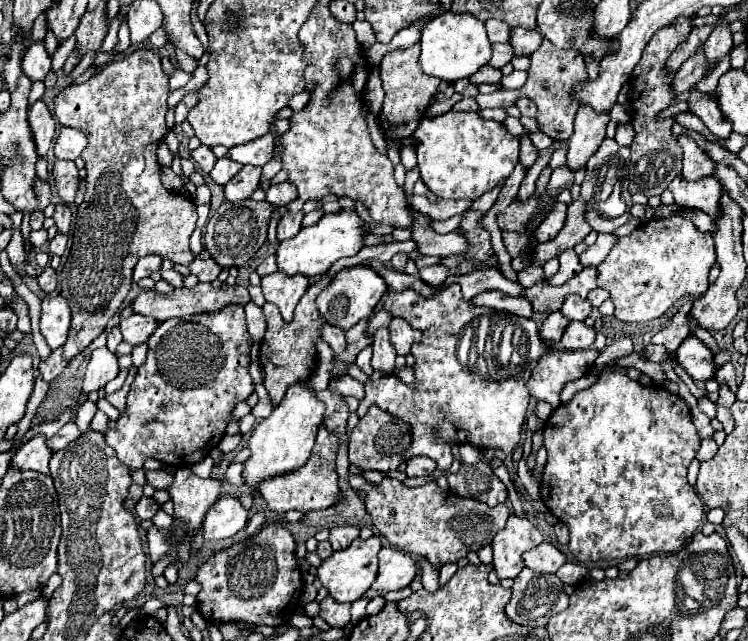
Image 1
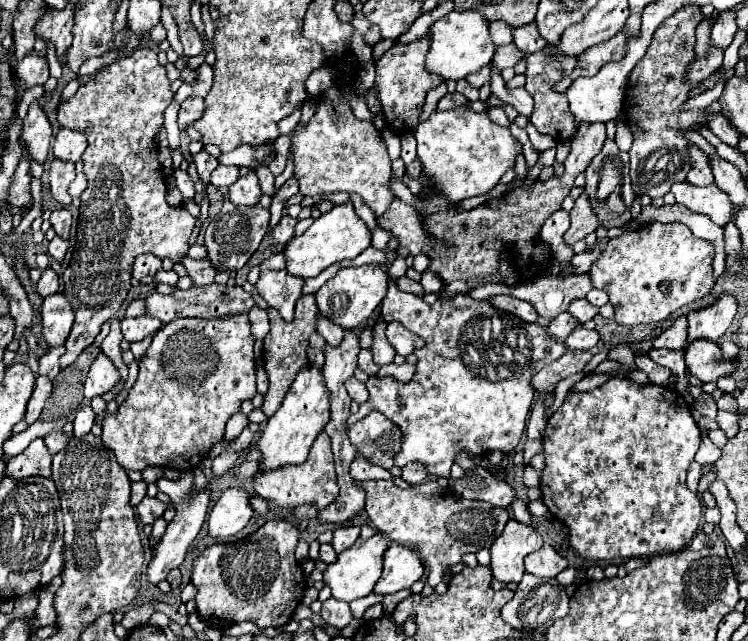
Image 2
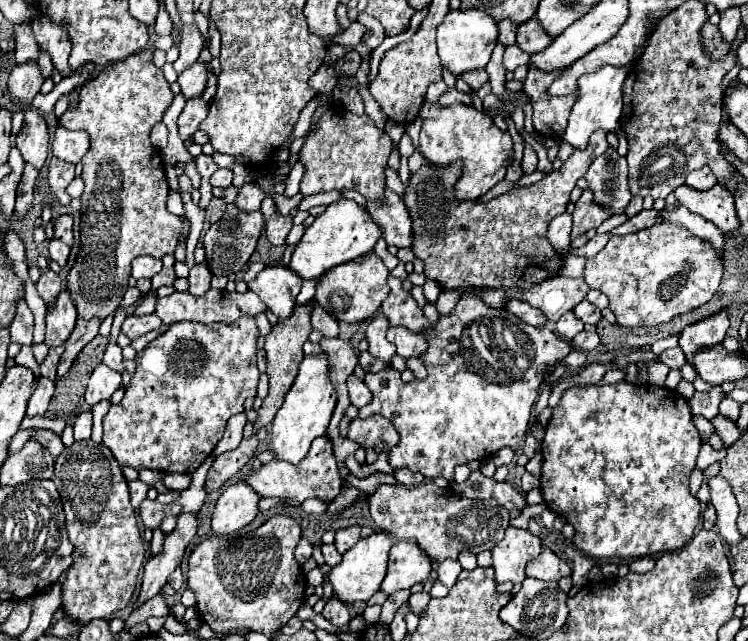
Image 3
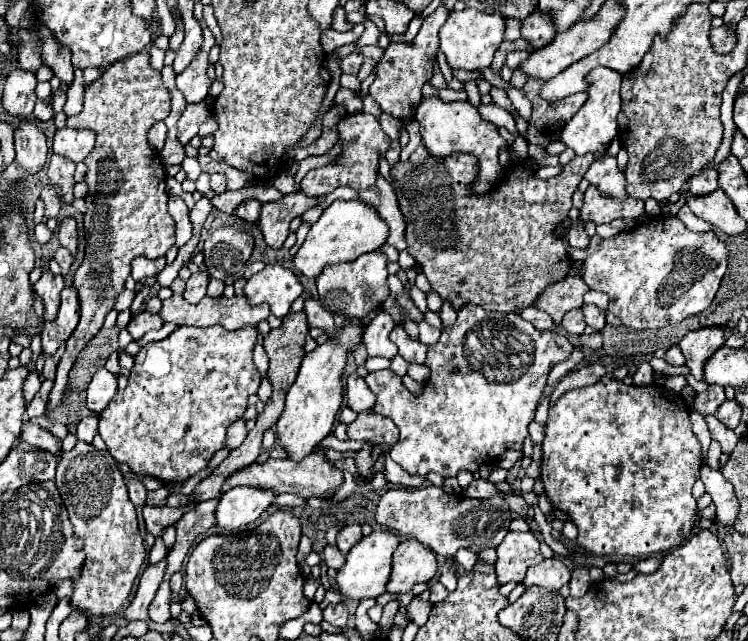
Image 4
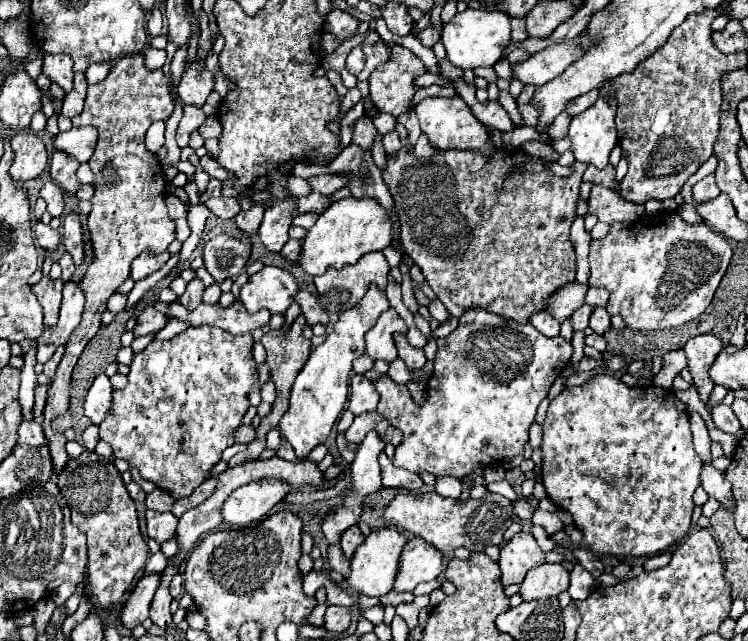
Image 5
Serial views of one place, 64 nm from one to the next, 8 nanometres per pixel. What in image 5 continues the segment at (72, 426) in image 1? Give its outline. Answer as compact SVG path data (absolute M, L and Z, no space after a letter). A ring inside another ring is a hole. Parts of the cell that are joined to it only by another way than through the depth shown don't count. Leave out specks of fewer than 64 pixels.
M24 420L20 424L20 432L18 432L18 444L26 444L26 446L46 446L46 436L44 436L44 428L40 422L36 420Z

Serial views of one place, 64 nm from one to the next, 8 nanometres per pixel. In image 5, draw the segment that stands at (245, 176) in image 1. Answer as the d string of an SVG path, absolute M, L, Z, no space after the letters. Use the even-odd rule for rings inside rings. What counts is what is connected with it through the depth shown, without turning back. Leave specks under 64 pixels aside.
M252 204L250 210L242 210L234 220L236 220L238 228L242 228L246 234L252 234L258 230L258 226L262 222L262 214L264 214L264 206Z

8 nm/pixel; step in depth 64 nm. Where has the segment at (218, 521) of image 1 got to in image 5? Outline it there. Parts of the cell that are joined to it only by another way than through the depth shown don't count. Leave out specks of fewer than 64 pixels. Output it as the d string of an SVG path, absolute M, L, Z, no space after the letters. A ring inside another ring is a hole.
M280 480L250 482L236 488L222 504L222 520L230 526L250 526L266 516L290 492Z

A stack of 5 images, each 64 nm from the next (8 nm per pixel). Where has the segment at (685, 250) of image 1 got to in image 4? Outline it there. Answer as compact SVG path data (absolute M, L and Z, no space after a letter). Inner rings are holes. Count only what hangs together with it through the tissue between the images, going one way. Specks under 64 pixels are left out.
M668 216L642 222L634 230L620 232L614 238L606 238L600 250L586 258L582 278L590 286L590 290L600 290L608 294L610 298L608 312L618 316L624 326L636 330L662 328L668 324L682 322L686 316L698 314L704 308L708 308L726 272L726 256L728 250L724 242L716 238L714 232L704 232L704 234L690 232L676 216Z

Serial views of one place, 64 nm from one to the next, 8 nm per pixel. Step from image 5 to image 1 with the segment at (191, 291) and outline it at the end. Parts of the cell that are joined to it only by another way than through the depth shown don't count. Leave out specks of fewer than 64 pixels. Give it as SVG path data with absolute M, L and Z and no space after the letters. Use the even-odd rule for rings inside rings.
M194 260L190 264L190 272L198 276L200 282L212 282L218 278L218 274L222 272L222 268L216 264L216 260Z

